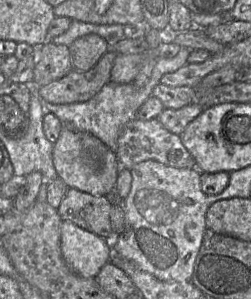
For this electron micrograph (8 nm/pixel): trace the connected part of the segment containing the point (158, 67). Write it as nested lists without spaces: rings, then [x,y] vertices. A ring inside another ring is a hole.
[[[182,47],[176,56],[158,59],[148,82],[143,87],[137,87],[134,83],[115,84],[110,82],[89,101],[62,105],[44,103],[44,110],[46,113],[52,113],[57,116],[64,127],[71,128],[77,132],[93,134],[116,154],[118,138],[124,126],[129,121],[137,118],[139,108],[153,95],[154,88],[160,83],[164,74],[175,72],[188,63],[188,55],[191,51],[187,47]]]

